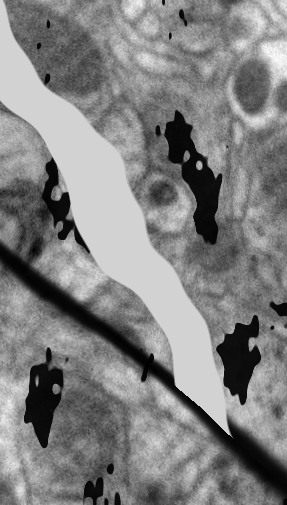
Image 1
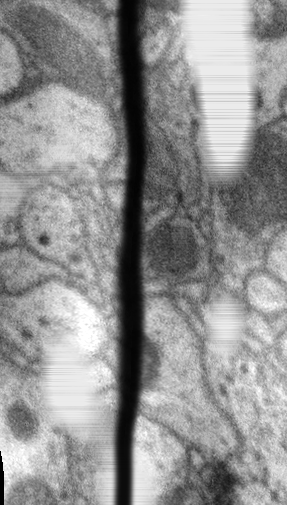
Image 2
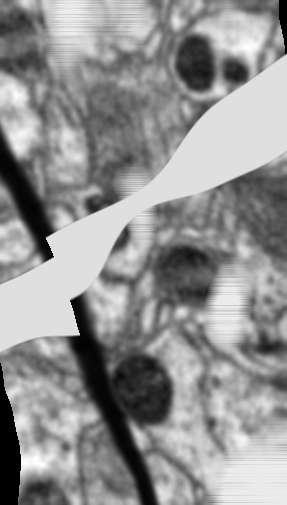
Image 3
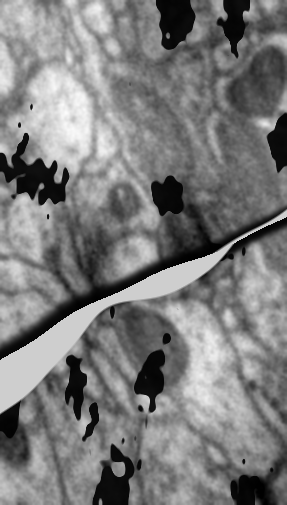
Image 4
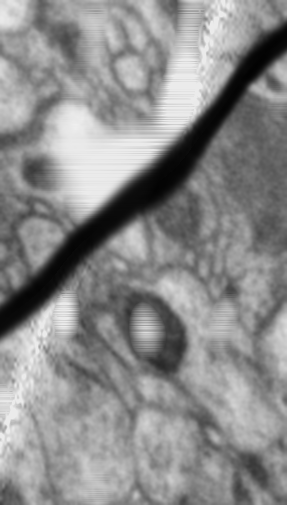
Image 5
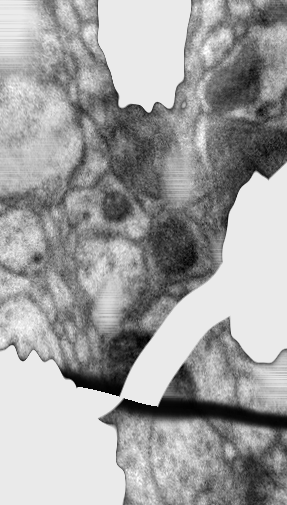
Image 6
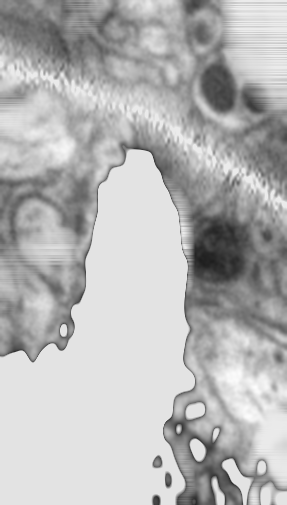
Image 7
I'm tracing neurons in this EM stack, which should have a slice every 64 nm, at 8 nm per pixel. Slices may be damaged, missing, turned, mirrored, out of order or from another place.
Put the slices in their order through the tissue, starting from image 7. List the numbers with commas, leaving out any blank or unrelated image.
7, 1, 3, 2, 6, 4, 5

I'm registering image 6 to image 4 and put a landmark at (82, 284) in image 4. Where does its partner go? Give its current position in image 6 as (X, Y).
(61, 283)

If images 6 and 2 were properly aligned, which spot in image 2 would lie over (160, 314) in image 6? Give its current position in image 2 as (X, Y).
(151, 310)

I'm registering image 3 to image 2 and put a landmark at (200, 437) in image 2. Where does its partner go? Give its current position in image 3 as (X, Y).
(207, 476)

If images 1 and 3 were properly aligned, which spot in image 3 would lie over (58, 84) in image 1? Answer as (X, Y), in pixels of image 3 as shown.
(1, 54)

